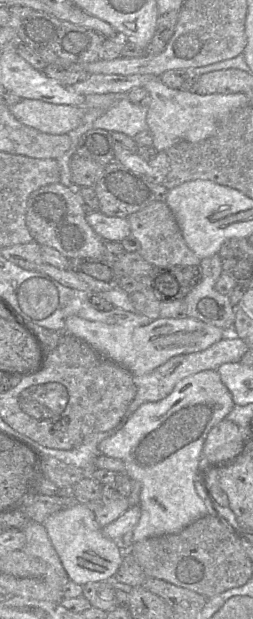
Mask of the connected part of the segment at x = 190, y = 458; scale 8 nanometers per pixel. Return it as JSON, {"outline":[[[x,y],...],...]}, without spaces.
{"outline":[[[205,370],[185,377],[179,381],[174,387],[173,391],[164,399],[156,402],[146,402],[139,406],[139,408],[130,416],[126,416],[124,420],[119,424],[119,430],[114,434],[103,439],[99,444],[99,450],[102,455],[113,457],[122,460],[126,466],[126,473],[128,476],[141,484],[139,506],[141,508],[140,519],[133,532],[133,542],[138,542],[147,538],[158,537],[163,535],[175,534],[182,531],[194,521],[207,515],[207,508],[203,499],[198,495],[195,488],[195,480],[197,476],[200,484],[205,483],[204,475],[208,469],[205,466],[203,459],[203,446],[210,430],[218,424],[220,421],[226,418],[229,412],[235,406],[232,395],[227,387],[222,383],[221,378],[217,370]]]}

